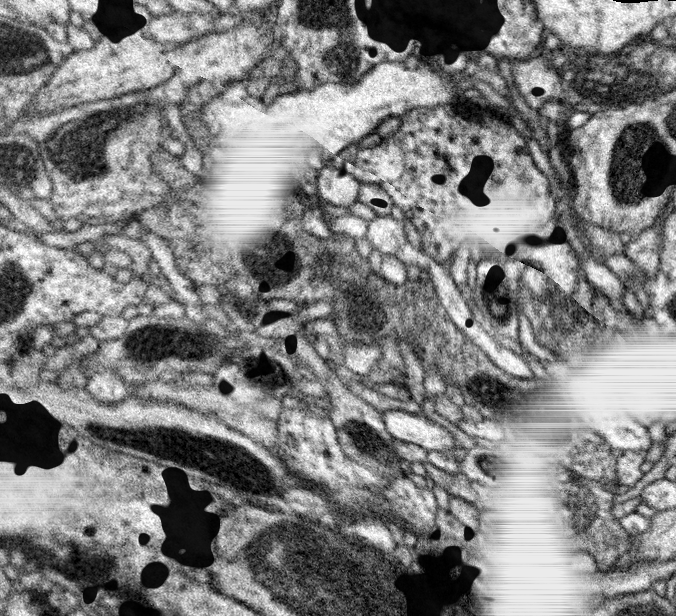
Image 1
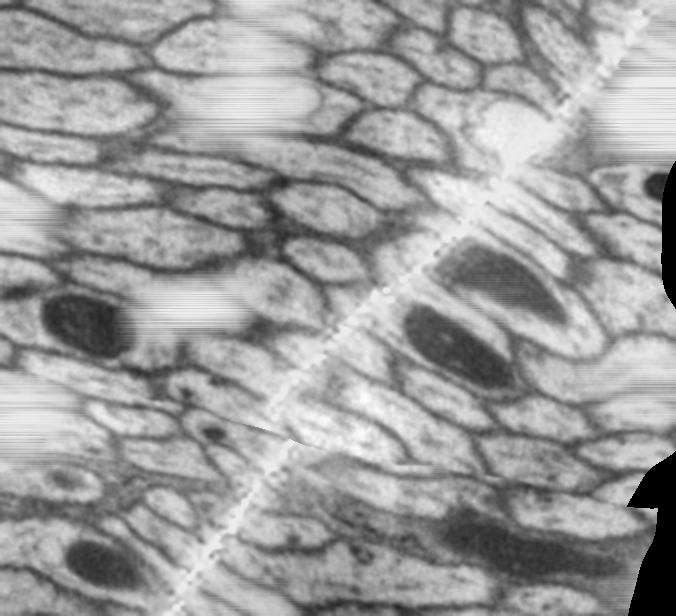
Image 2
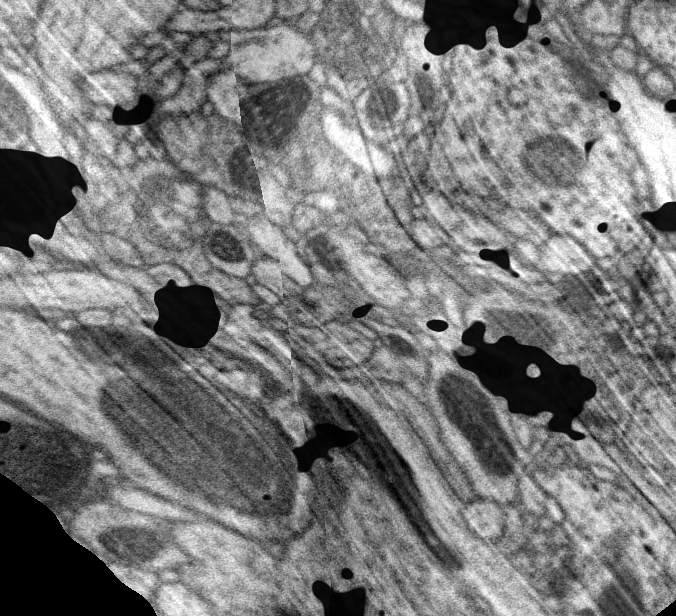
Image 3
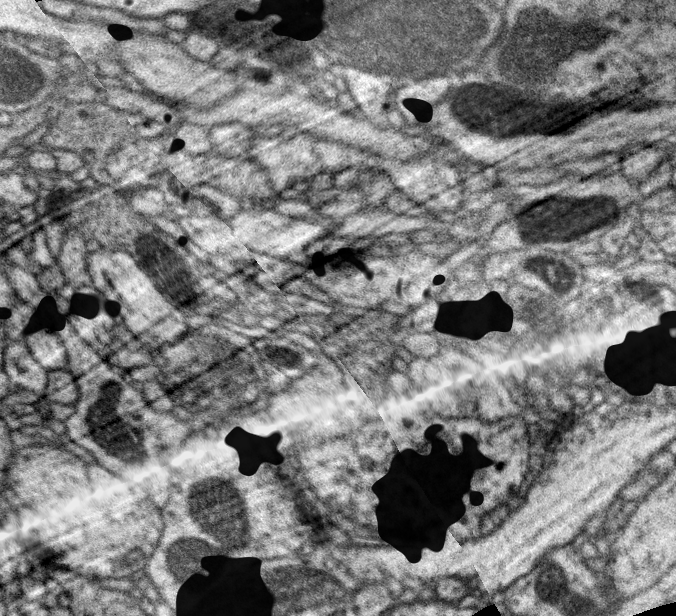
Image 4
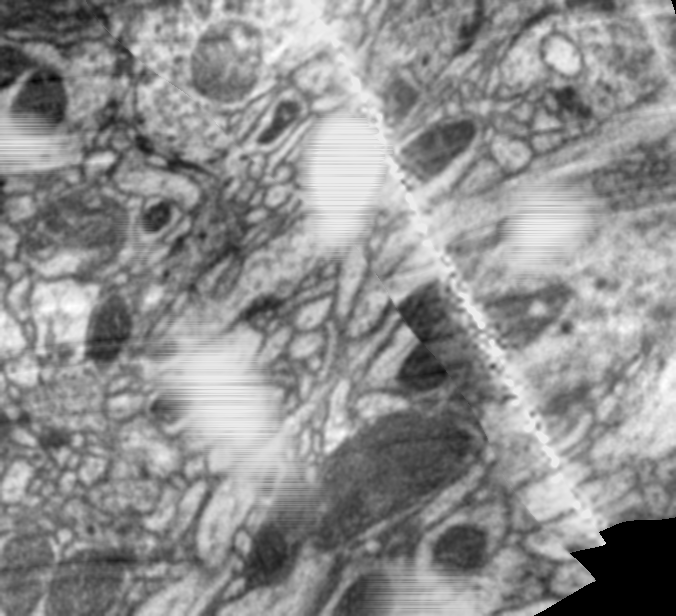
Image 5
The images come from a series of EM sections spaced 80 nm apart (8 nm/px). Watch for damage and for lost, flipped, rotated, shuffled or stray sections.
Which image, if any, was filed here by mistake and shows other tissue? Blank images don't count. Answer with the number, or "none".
2

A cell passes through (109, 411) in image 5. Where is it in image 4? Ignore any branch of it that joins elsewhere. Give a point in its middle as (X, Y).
(147, 202)

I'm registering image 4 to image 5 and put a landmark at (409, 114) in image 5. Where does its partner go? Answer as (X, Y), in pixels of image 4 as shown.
(562, 264)

